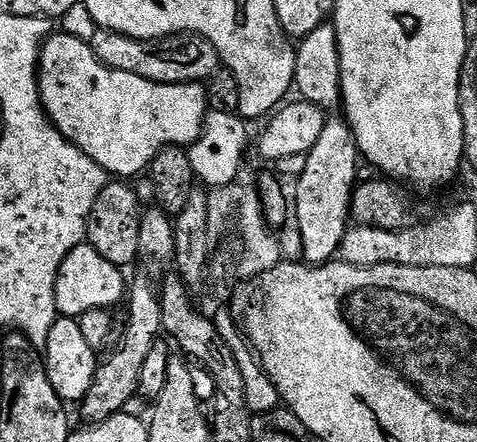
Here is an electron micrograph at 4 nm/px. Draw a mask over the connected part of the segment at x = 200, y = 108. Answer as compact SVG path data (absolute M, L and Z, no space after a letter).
M64 33L52 34L39 53L39 100L51 124L81 153L93 157L111 177L131 177L148 170L151 162L166 147L187 149L204 132L209 114L207 88L203 83L154 83L133 73L109 69L95 56L90 42Z

